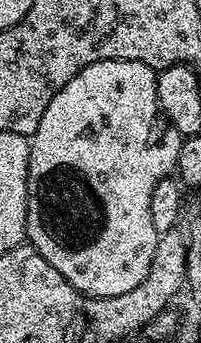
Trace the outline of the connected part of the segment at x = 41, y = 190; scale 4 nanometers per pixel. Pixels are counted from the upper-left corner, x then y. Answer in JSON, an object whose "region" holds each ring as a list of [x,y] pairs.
{"region":[[[111,59],[98,61],[94,65],[86,65],[46,105],[46,113],[42,113],[42,121],[38,121],[38,129],[30,136],[30,161],[28,162],[28,234],[27,242],[31,243],[74,289],[83,295],[92,297],[118,297],[118,293],[130,293],[137,285],[142,285],[142,277],[150,273],[150,265],[154,261],[158,233],[154,229],[154,220],[150,217],[150,193],[154,193],[154,185],[158,181],[169,178],[175,172],[178,161],[178,149],[182,136],[178,129],[168,124],[168,118],[160,112],[158,89],[156,88],[157,72],[150,65],[142,65],[142,61],[126,61]]]}

